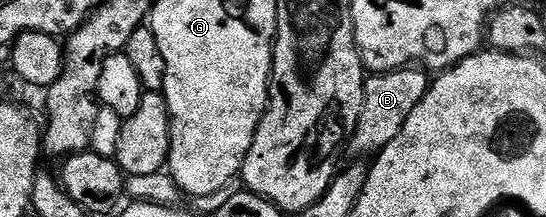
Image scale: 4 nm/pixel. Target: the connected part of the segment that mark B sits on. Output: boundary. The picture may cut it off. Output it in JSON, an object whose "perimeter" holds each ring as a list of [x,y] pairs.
{"perimeter":[[[418,66],[401,67],[397,71],[375,73],[364,82],[363,108],[354,131],[349,135],[349,147],[355,155],[374,156],[397,137],[403,122],[413,113],[413,109],[425,97],[429,86],[429,75]]]}

